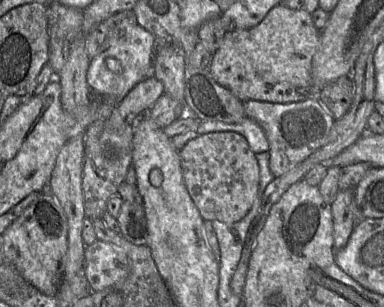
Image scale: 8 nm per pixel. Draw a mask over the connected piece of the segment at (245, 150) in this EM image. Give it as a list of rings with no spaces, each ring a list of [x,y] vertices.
[[[234,131],[198,135],[179,150],[183,178],[204,220],[232,223],[242,219],[259,194],[259,165],[246,138]]]

